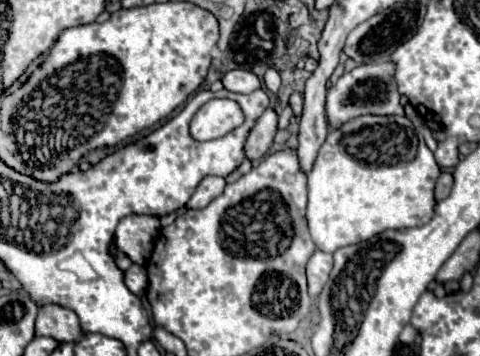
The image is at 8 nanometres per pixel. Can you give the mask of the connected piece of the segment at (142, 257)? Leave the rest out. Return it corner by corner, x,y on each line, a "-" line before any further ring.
128,215
124,217
114,235
114,243
134,263
146,265
154,249
154,241
160,233
160,221
152,215

